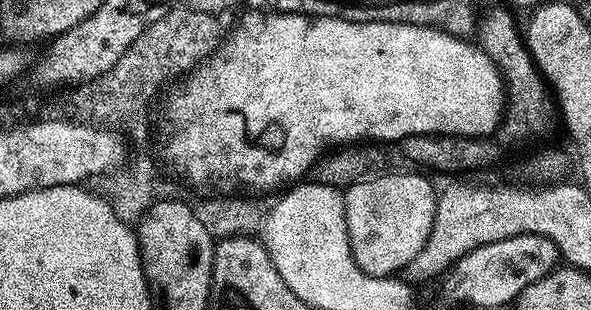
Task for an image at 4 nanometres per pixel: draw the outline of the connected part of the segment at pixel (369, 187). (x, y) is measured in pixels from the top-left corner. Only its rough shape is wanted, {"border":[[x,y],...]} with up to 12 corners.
{"border":[[420,171],[343,190],[354,263],[390,277],[426,247],[438,189]]}

